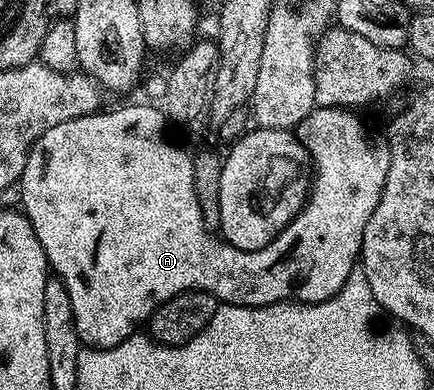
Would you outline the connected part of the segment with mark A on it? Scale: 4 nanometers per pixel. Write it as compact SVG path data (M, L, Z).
M124 105L121 109L112 109L109 113L97 111L70 119L66 123L58 123L58 127L50 127L46 135L32 146L28 153L28 162L24 173L20 176L22 212L31 221L34 235L38 235L38 243L42 243L42 251L46 255L51 272L59 277L70 295L70 307L74 311L74 323L78 327L78 335L85 346L94 349L112 349L132 336L147 322L161 301L170 299L179 293L191 289L201 289L225 305L245 305L246 307L266 307L277 305L280 301L299 301L305 305L313 305L319 301L330 299L346 283L346 279L357 268L360 261L360 248L366 231L366 223L370 223L370 215L374 215L374 207L378 207L378 199L382 199L382 187L386 183L386 171L390 171L390 151L388 142L380 137L359 117L359 112L347 109L313 109L298 127L298 140L308 153L310 162L310 188L308 199L303 209L292 218L279 235L266 247L258 251L246 251L233 245L222 243L221 238L202 219L202 207L198 207L198 195L194 195L194 171L192 157L184 154L174 142L168 141L164 134L166 117L159 108L152 105Z

